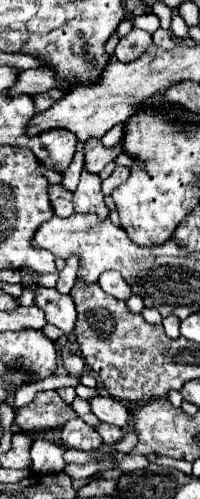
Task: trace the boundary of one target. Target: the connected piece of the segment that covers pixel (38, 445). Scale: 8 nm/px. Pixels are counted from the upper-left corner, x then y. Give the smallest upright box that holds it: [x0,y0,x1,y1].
[31,438,65,474]

